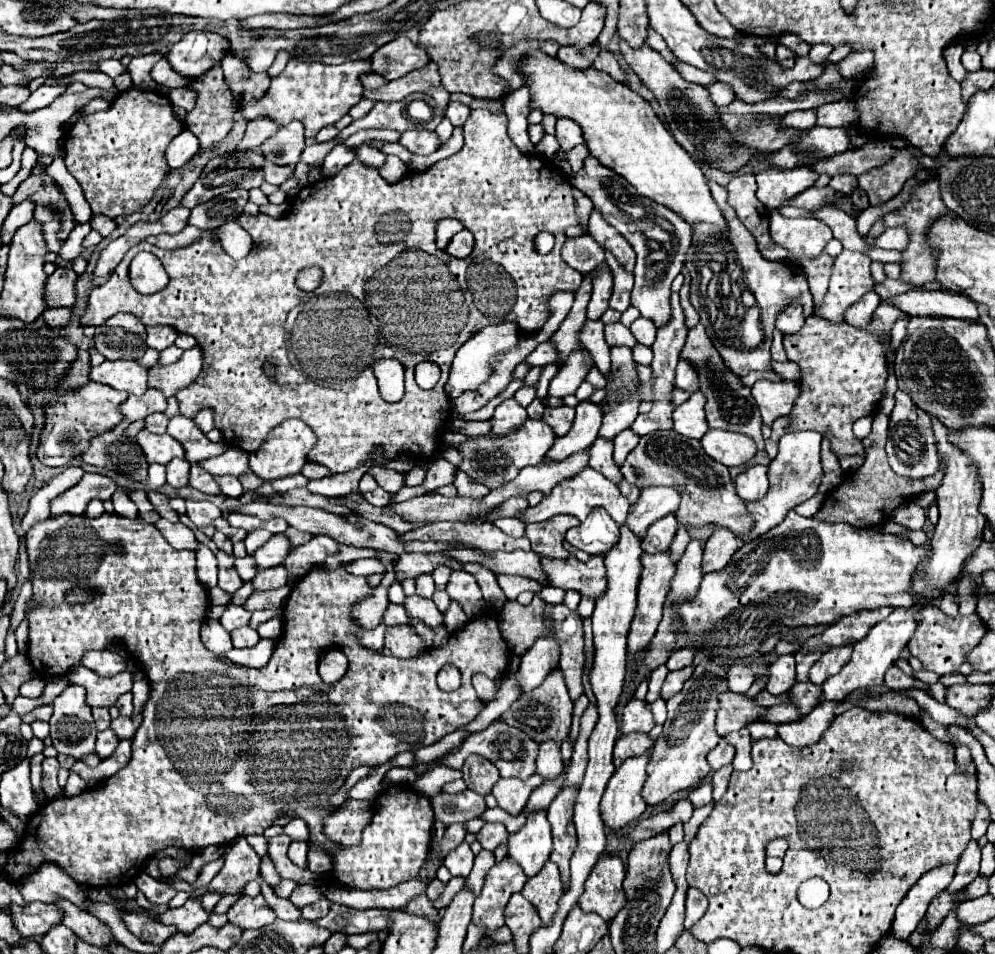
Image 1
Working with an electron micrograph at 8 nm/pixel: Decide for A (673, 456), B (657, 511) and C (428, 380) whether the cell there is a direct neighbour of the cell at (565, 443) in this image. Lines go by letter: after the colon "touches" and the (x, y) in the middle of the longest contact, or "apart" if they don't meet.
A: apart
B: apart
C: apart

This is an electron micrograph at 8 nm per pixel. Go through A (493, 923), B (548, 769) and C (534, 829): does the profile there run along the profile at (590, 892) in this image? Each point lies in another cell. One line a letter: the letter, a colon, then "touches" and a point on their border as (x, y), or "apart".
A: apart
B: apart
C: apart

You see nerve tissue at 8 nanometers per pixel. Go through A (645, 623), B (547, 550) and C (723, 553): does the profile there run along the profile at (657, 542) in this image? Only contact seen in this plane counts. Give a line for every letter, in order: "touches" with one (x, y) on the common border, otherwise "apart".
A: touches (656, 552)
B: apart
C: apart

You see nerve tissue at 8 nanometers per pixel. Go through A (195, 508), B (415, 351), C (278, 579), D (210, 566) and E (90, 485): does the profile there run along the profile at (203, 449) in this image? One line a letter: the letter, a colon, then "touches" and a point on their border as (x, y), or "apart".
A: apart
B: touches (187, 415)
C: apart
D: apart
E: apart

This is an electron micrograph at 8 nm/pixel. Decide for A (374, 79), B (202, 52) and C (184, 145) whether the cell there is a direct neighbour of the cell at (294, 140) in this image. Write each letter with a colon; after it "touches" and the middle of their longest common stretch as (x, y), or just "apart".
A: apart
B: apart
C: apart

